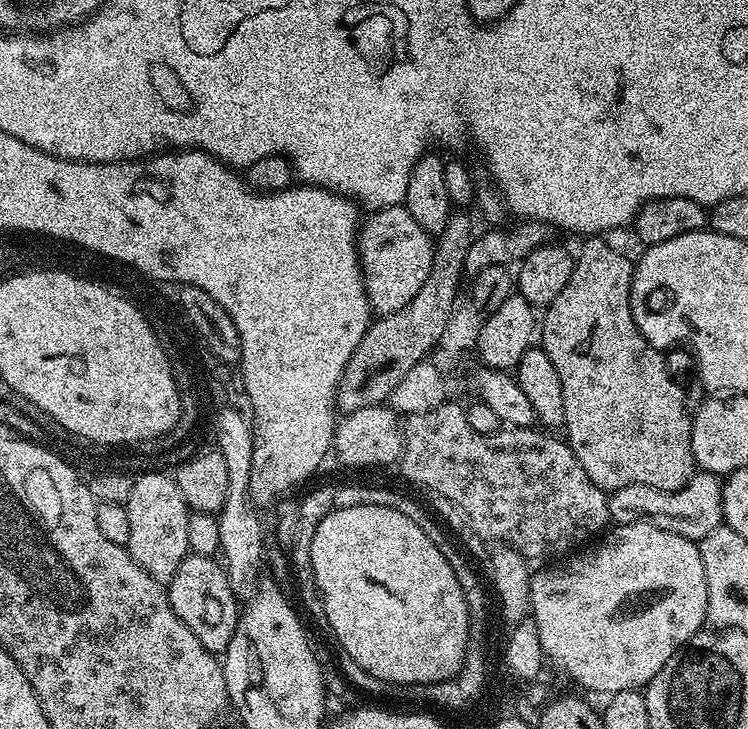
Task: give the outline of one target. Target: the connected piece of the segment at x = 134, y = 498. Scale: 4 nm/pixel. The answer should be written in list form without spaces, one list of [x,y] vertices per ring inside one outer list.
[[[145,472],[132,481],[130,498],[126,505],[130,518],[130,538],[127,542],[128,553],[152,577],[161,582],[172,579],[178,566],[188,557],[186,542],[186,522],[189,507],[178,490],[175,479],[162,472]]]

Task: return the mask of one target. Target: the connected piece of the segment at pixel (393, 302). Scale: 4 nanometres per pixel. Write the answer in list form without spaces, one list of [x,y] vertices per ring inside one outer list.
[[[401,205],[381,208],[369,216],[372,217],[358,228],[360,273],[364,276],[364,289],[373,313],[389,316],[402,310],[402,306],[422,290],[422,282],[426,282],[426,274],[430,274],[434,240]]]

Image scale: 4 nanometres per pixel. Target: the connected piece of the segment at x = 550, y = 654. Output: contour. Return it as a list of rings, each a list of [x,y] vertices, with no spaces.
[[[618,524],[611,530],[613,532],[610,533],[611,531],[609,531],[603,537],[605,540],[593,552],[580,550],[559,562],[553,563],[556,564],[553,568],[544,568],[541,572],[539,570],[533,571],[530,594],[528,595],[530,619],[536,624],[538,638],[545,657],[551,663],[553,660],[574,683],[581,684],[582,687],[589,688],[592,692],[604,692],[603,694],[643,689],[655,678],[658,670],[662,670],[662,666],[666,666],[668,659],[681,651],[692,637],[705,627],[707,614],[707,602],[702,598],[699,591],[698,593],[684,592],[680,596],[680,588],[698,588],[700,590],[704,588],[706,582],[706,573],[703,569],[697,541],[687,540],[678,534],[670,534],[666,530],[658,530],[658,526],[650,526],[649,524]]]

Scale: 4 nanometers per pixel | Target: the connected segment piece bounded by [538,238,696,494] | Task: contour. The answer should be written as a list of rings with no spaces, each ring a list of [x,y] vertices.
[[[588,238],[585,240],[588,241],[581,246],[580,256],[578,252],[575,257],[570,282],[564,287],[562,297],[564,308],[560,308],[561,306],[549,307],[545,311],[548,313],[542,316],[542,327],[538,332],[539,339],[540,336],[544,339],[542,341],[544,352],[550,358],[550,362],[554,362],[554,370],[558,370],[558,378],[562,378],[562,406],[566,406],[563,431],[568,432],[566,442],[572,447],[574,458],[578,458],[578,462],[582,462],[582,470],[586,470],[586,474],[590,474],[590,482],[594,482],[594,486],[598,486],[606,494],[611,494],[618,491],[622,486],[630,486],[631,484],[654,486],[658,490],[673,492],[682,486],[686,486],[686,482],[694,475],[696,468],[696,459],[690,446],[693,413],[690,408],[688,412],[688,404],[684,401],[683,390],[672,381],[672,376],[668,373],[668,364],[664,361],[665,353],[661,349],[655,348],[654,345],[648,344],[644,335],[636,329],[636,323],[632,317],[632,307],[630,306],[633,261],[631,259],[628,261],[618,249],[611,248],[604,241],[607,239]]]

